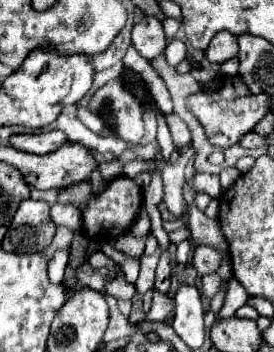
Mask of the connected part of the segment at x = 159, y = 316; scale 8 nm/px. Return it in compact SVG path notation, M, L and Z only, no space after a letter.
M155 287L151 289L153 291L153 305L147 313L147 319L149 321L167 321L175 315L175 301L173 297L169 297L169 293L159 293Z

